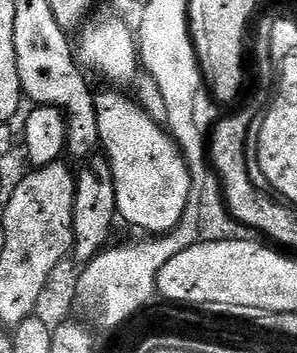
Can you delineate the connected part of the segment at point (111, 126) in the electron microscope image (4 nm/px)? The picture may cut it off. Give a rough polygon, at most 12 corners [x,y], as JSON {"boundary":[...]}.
{"boundary":[[121,91],[94,92],[118,216],[181,222],[190,171],[174,137]]}

